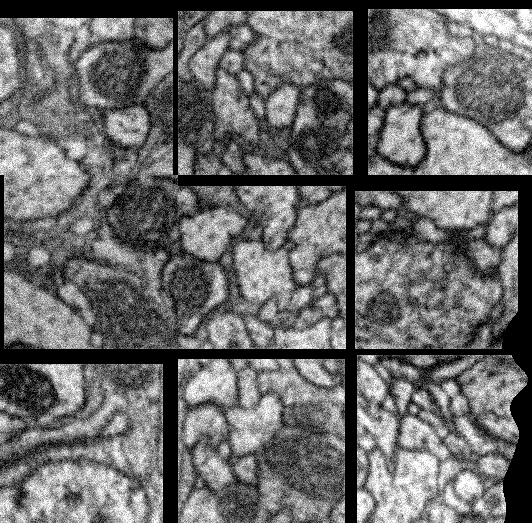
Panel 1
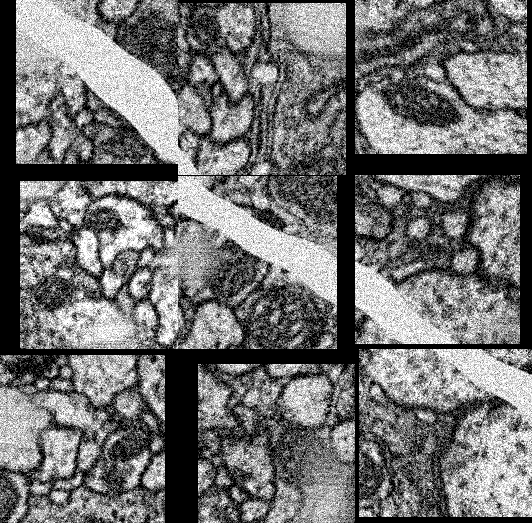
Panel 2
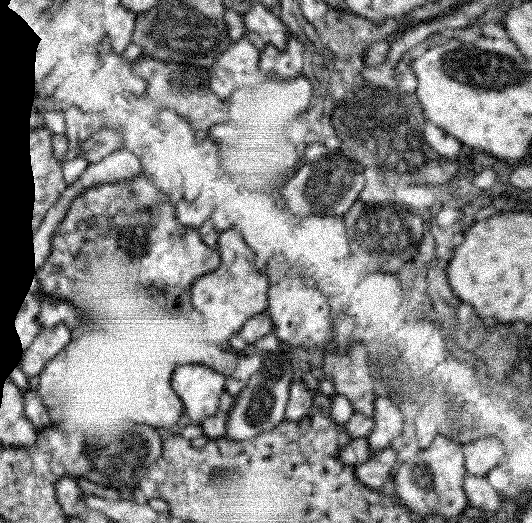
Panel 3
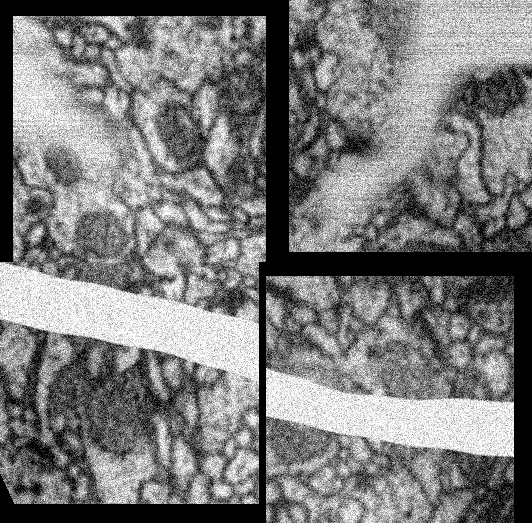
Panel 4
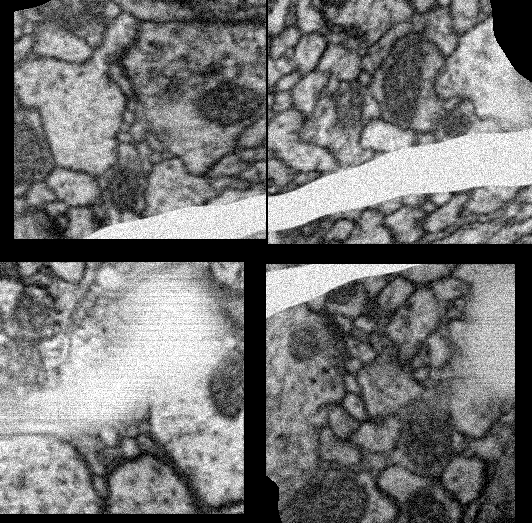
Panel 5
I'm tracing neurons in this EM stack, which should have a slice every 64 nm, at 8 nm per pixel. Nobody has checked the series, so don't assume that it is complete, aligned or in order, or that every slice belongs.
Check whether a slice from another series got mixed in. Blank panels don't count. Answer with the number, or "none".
4

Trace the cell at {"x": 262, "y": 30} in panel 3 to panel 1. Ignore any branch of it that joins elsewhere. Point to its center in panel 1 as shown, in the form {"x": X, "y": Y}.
{"x": 217, "y": 474}

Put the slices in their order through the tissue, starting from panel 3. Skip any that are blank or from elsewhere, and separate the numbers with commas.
3, 1, 2, 5

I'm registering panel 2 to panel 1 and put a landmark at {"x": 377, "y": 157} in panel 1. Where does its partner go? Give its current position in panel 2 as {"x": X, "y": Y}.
{"x": 89, "y": 427}

